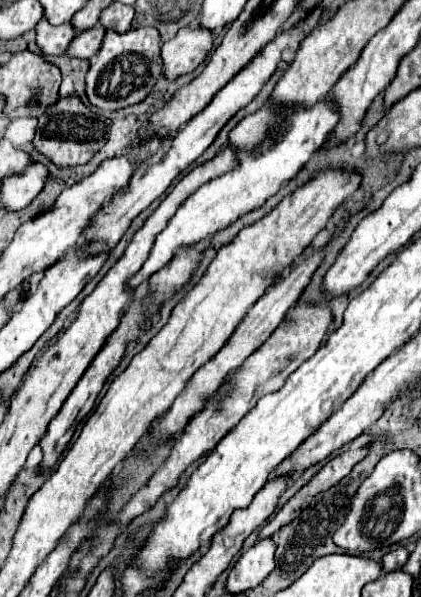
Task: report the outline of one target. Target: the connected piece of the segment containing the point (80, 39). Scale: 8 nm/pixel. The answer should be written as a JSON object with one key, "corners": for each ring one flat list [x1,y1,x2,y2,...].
{"corners":[[93,26,89,30,77,32,71,46,67,48,67,54,73,56,73,58,93,58,99,52,103,38,105,38,103,26]]}

